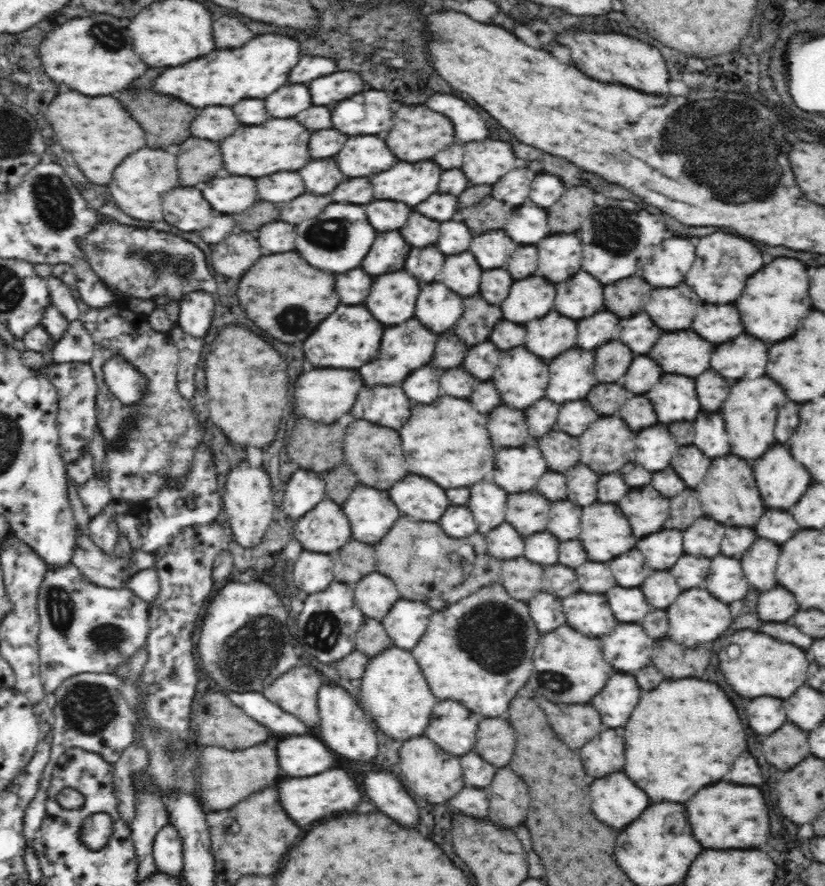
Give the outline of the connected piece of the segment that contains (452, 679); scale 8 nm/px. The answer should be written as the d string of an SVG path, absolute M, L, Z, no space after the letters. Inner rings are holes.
M499 581L433 612L428 632L411 653L436 698L458 700L488 718L506 716L508 702L526 684L534 668L532 652L540 638L526 604L514 600Z

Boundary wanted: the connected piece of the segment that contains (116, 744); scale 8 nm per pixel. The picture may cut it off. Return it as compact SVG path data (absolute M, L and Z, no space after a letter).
M83 672L69 676L54 691L57 704L53 709L55 718L52 726L51 755L44 768L38 792L25 808L23 835L28 845L32 844L36 831L41 827L46 816L46 802L48 802L48 788L53 766L67 748L78 747L88 752L95 752L106 762L114 764L120 758L122 751L134 741L134 713L122 695L120 690L122 683L123 680L114 673Z

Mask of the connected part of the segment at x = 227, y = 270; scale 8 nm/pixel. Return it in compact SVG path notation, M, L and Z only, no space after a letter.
M240 232L240 234L230 234L226 240L212 246L208 260L216 272L232 278L232 276L244 276L246 270L260 256L262 248L258 246L258 240L248 232Z

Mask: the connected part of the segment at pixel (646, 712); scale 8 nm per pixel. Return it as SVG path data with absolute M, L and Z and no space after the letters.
M682 678L662 682L650 692L642 692L638 708L630 716L624 728L624 772L642 788L654 802L686 802L706 784L718 782L746 750L744 724L736 712L736 706L714 682Z

